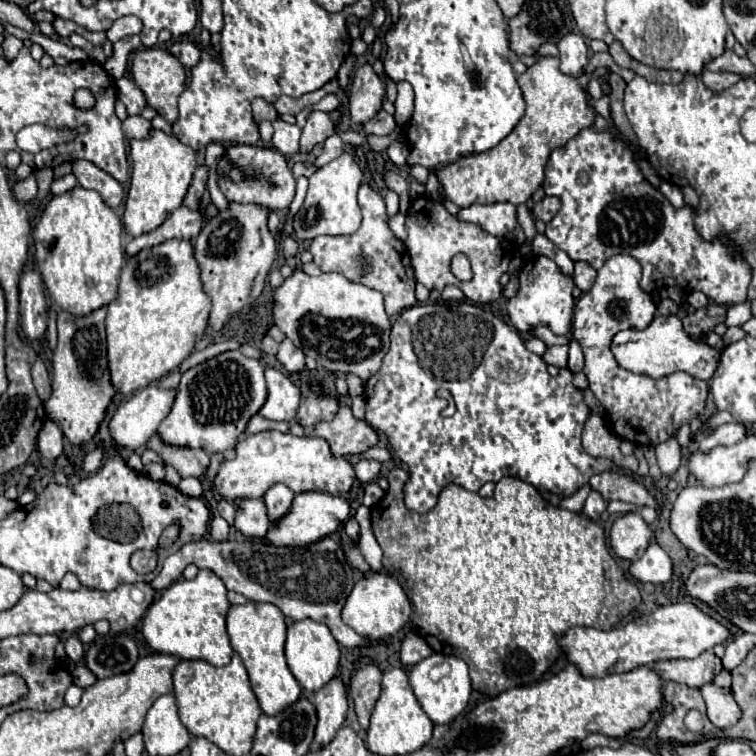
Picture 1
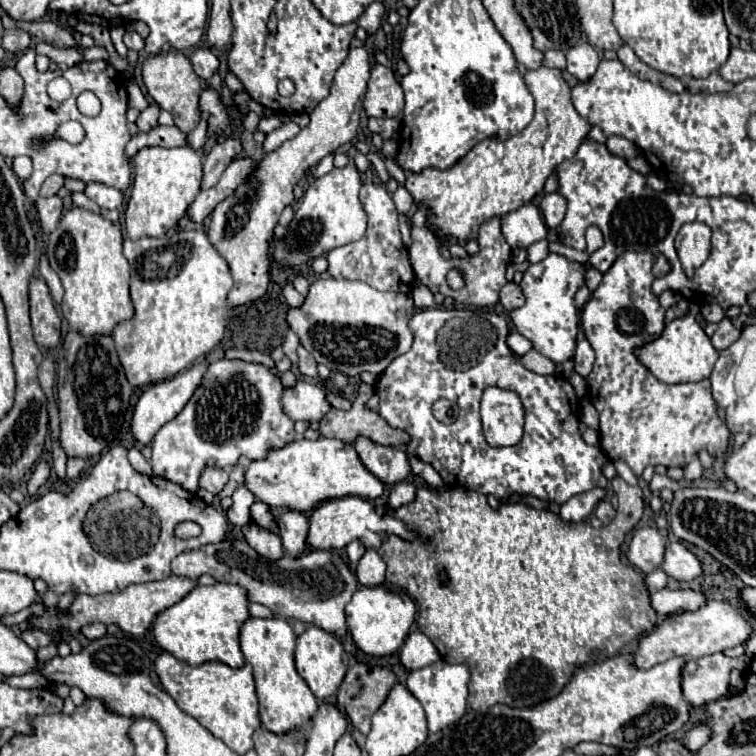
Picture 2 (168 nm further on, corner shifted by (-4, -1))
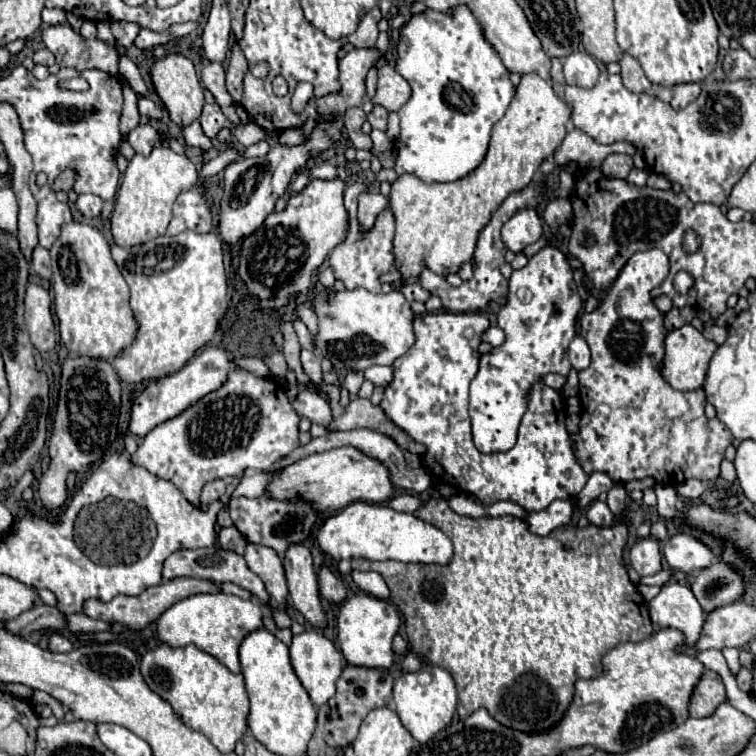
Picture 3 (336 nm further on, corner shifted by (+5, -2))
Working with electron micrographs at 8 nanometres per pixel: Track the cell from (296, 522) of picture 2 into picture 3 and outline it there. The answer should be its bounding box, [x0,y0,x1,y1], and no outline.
[282,545,324,627]

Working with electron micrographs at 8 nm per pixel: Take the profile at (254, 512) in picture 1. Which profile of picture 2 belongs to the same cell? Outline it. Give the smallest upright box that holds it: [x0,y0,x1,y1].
[243,522,283,562]

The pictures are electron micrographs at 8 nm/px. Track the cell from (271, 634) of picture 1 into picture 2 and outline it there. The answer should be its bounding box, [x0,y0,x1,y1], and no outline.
[241,618,319,734]

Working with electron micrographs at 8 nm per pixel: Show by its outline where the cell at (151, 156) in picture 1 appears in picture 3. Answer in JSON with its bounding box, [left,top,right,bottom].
[110,147,198,247]

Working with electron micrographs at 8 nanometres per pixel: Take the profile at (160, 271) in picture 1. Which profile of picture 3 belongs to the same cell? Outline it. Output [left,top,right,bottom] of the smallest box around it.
[110,231,228,383]

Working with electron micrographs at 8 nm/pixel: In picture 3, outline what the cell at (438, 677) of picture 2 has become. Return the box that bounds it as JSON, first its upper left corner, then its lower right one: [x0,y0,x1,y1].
[394,665,458,743]

